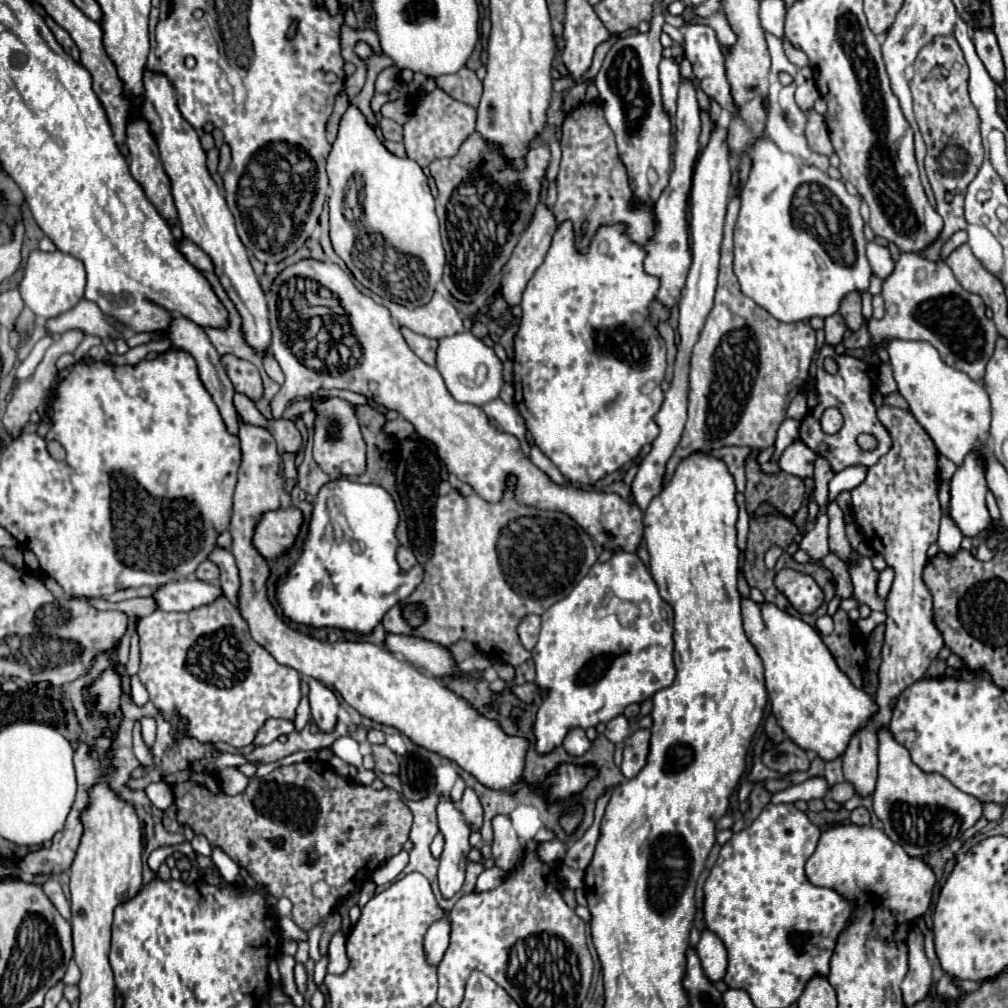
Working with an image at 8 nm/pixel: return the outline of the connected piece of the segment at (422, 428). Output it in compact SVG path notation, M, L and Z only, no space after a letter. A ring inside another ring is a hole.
M298 261L286 267L278 277L276 285L267 293L266 300L269 309L269 322L272 332L271 351L278 362L286 381L278 395L272 401L272 413L276 419L282 417L286 405L296 397L310 397L318 389L350 389L354 393L362 393L368 399L378 401L378 405L386 409L394 409L400 413L408 423L414 425L418 437L430 441L436 447L438 457L444 461L448 473L454 473L462 483L468 483L482 499L496 503L508 489L508 477L516 477L514 481L514 497L520 505L530 505L536 509L546 511L562 511L570 519L578 521L586 533L594 539L594 543L602 545L606 551L628 551L636 553L638 545L642 543L642 511L636 503L624 501L616 493L604 491L584 491L574 485L556 485L544 471L540 471L520 449L520 441L500 431L496 425L490 423L488 415L478 405L458 403L446 389L442 375L436 367L426 365L414 351L406 345L400 329L392 323L390 311L370 297L362 295L348 273L344 273L338 265L328 261ZM290 277L310 277L318 281L318 285L330 289L341 306L346 311L353 335L358 337L362 345L362 365L347 368L342 373L333 375L328 372L317 372L308 369L300 361L288 343L283 340L282 329L279 327L278 303L279 294L277 287L286 283Z

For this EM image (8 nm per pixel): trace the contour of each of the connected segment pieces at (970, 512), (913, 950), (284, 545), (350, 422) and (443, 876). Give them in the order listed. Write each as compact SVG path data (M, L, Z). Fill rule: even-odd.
M968 453L966 461L956 469L952 477L952 501L950 517L958 523L960 531L968 537L976 537L992 525L992 517L986 509L986 461L976 453Z
M914 927L908 935L908 975L902 983L904 1003L910 1007L918 1001L922 1001L928 995L928 989L932 987L932 965L924 955L924 937L918 927Z
M298 507L278 509L262 515L254 533L254 547L262 553L262 557L276 561L280 555L292 549L302 521L304 515Z
M328 397L326 401L316 399L316 429L314 429L314 461L330 477L340 475L362 475L366 471L366 443L360 433L358 419L354 417L354 405L344 399Z
M440 797L440 805L438 805L438 825L446 837L446 845L440 855L438 883L444 897L452 897L460 891L464 883L466 855L470 851L470 843L468 843L470 827L464 823L458 807L444 797Z

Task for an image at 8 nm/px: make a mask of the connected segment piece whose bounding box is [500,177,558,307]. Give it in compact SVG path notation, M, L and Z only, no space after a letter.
M544 177L542 179L542 191L540 191L540 201L538 201L538 209L534 209L534 217L530 219L530 225L526 227L526 231L522 233L518 245L514 247L514 253L510 257L510 261L506 263L504 267L504 275L502 275L502 281L500 281L500 291L504 295L504 299L508 301L510 307L518 305L520 299L522 299L522 293L530 281L530 277L534 275L534 271L542 265L548 249L550 249L550 241L552 241L552 235L556 231L556 221L554 221L554 213L552 209L546 205L546 195L548 195L548 179Z

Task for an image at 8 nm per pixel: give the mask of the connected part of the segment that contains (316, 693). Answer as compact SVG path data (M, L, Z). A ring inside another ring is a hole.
M308 677L310 687L310 707L312 707L312 719L320 727L320 731L332 731L336 725L336 713L338 713L338 699L332 689L328 689L318 679Z

